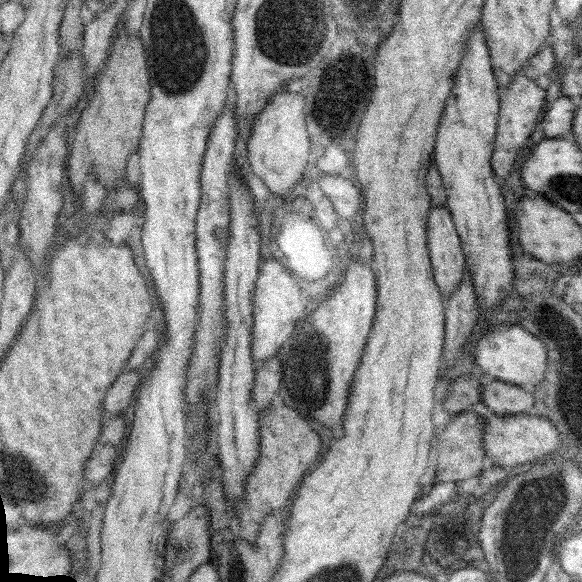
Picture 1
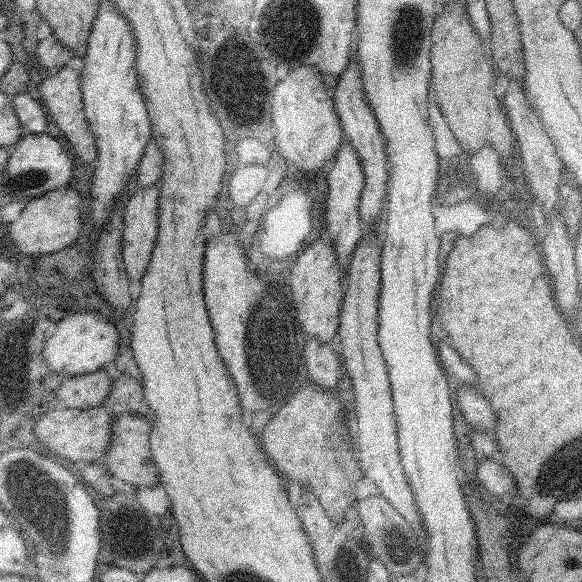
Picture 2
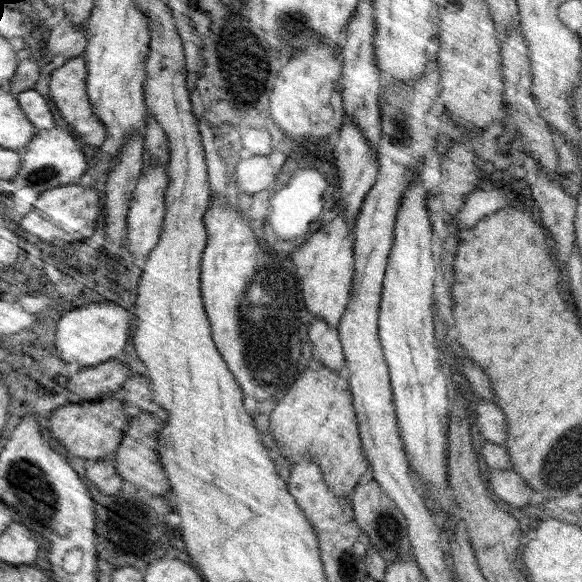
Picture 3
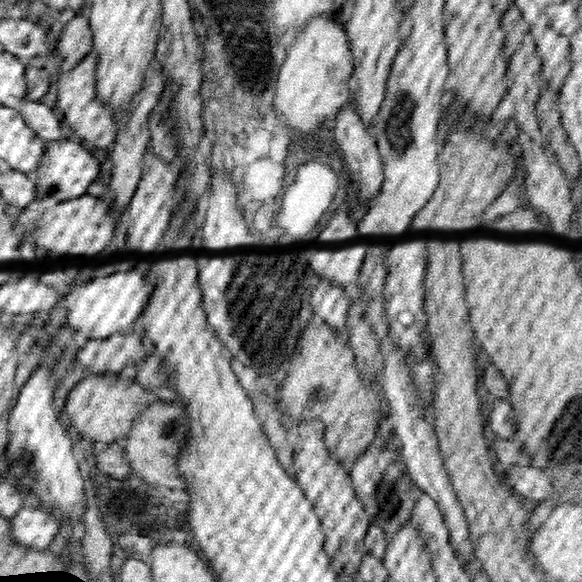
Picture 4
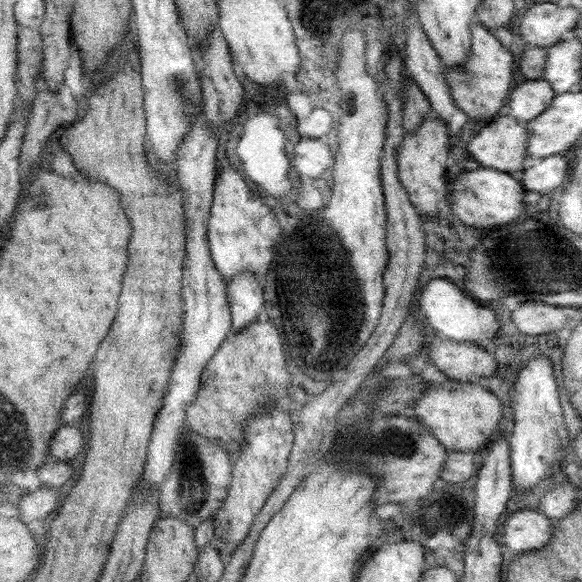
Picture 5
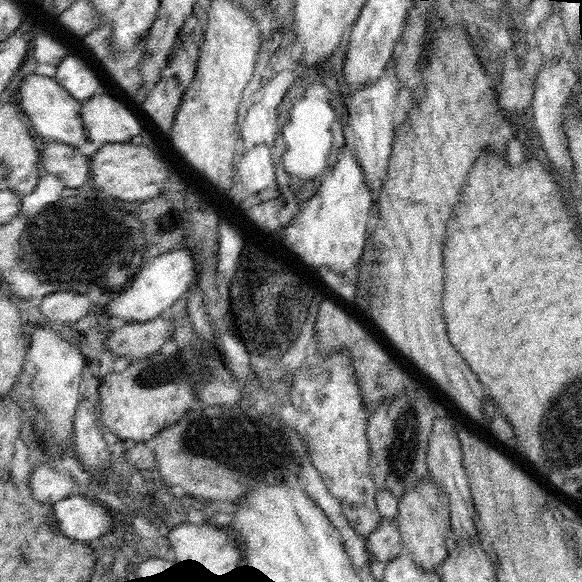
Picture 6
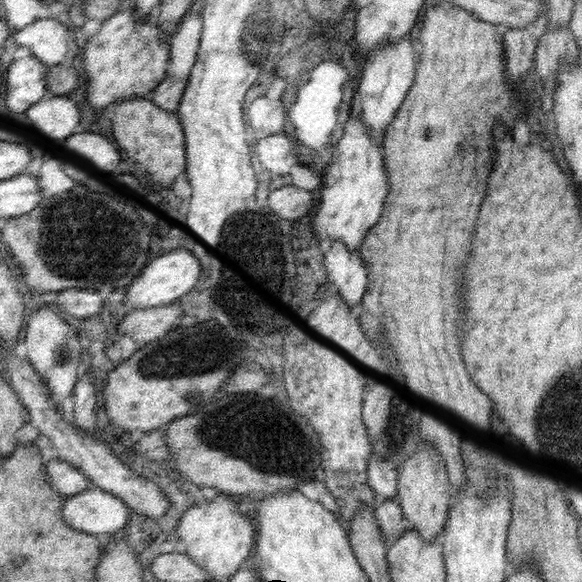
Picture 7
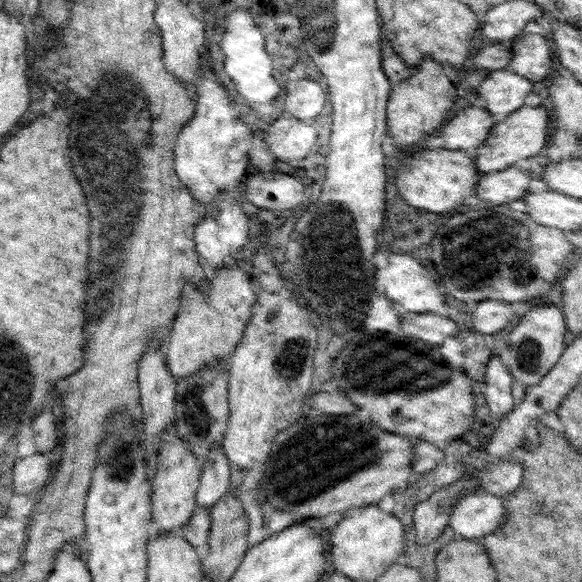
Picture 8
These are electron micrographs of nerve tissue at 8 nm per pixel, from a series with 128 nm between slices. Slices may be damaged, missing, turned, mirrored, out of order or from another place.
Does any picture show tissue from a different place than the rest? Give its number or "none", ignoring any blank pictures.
none

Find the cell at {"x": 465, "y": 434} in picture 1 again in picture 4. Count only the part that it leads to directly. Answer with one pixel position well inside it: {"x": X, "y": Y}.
{"x": 151, "y": 447}

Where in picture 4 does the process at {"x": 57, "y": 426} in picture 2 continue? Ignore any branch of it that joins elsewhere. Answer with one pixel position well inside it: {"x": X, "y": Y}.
{"x": 100, "y": 409}

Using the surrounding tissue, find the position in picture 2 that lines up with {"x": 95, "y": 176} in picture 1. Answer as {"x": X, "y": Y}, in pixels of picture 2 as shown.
{"x": 486, "y": 176}

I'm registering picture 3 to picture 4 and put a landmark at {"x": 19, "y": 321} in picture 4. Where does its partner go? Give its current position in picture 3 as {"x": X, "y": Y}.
{"x": 19, "y": 342}

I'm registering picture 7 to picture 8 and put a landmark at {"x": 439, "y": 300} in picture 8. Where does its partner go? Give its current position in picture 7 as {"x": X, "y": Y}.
{"x": 150, "y": 286}

